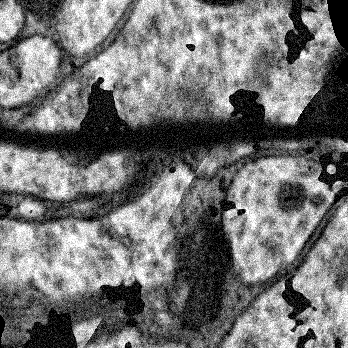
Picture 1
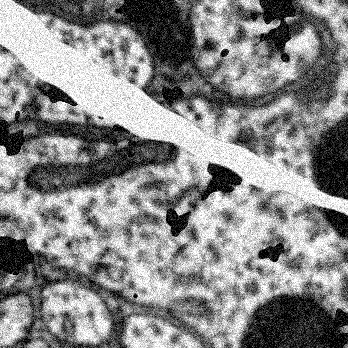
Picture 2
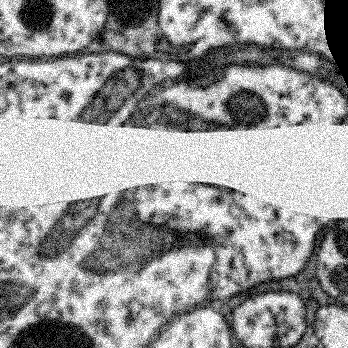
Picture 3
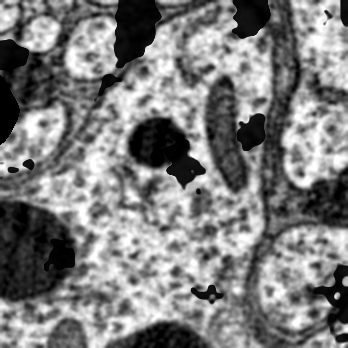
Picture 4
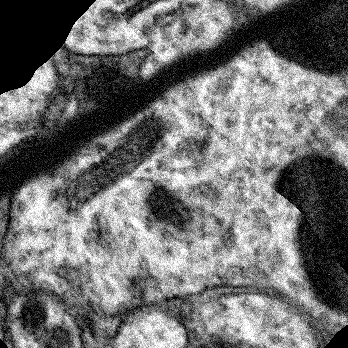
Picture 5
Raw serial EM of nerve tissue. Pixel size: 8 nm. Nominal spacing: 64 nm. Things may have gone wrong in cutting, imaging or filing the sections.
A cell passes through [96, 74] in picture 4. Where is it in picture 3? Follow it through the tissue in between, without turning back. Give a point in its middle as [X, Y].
[275, 320]

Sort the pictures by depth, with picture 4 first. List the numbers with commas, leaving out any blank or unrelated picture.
4, 5, 2, 1, 3

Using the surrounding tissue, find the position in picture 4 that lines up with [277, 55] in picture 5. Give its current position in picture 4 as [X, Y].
[163, 323]

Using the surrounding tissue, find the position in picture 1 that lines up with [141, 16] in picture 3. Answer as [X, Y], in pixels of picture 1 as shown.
[188, 229]

